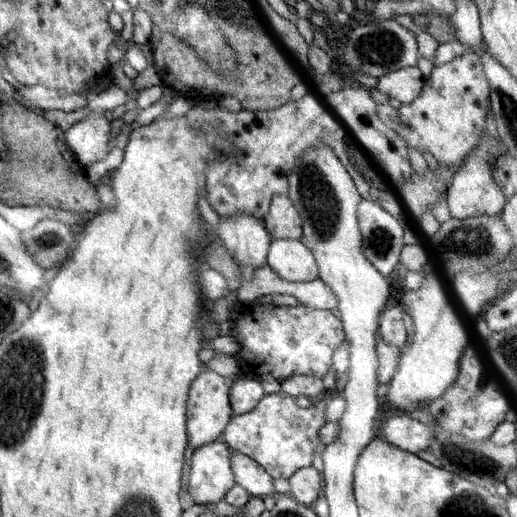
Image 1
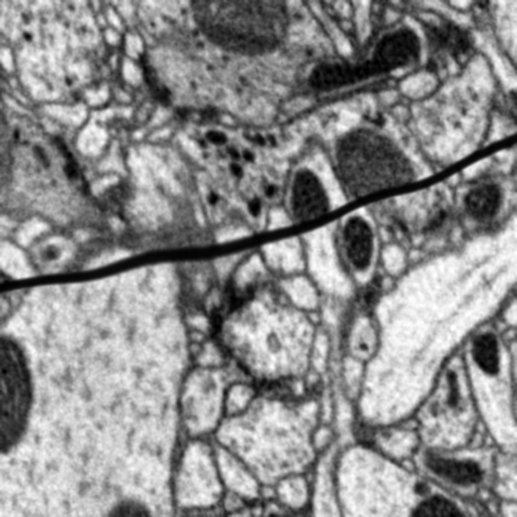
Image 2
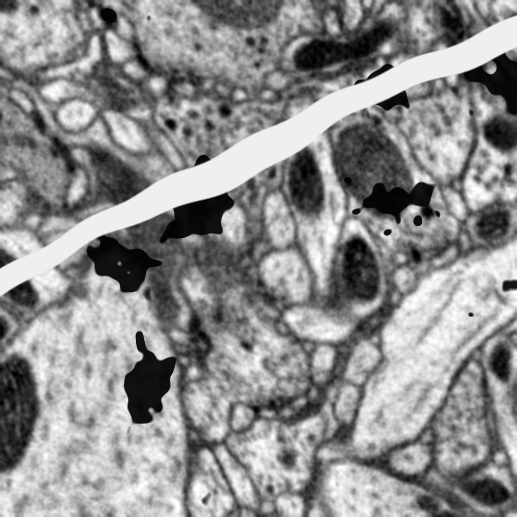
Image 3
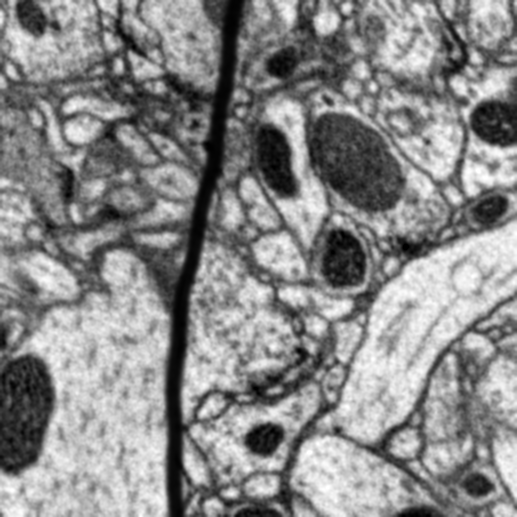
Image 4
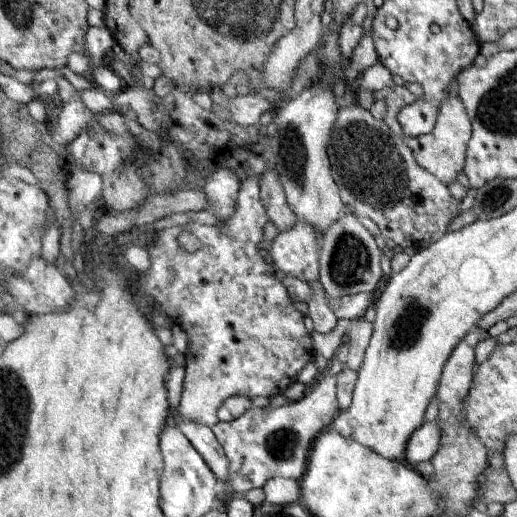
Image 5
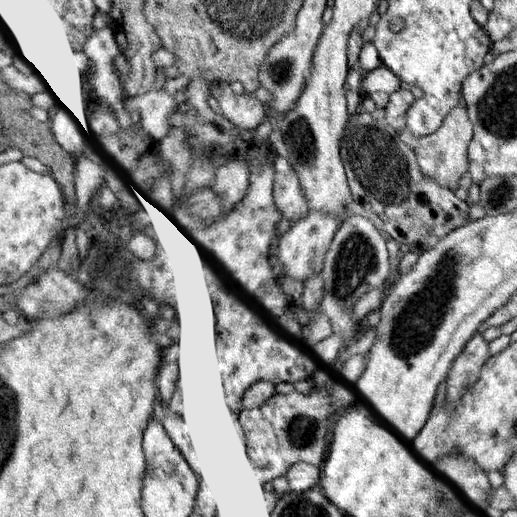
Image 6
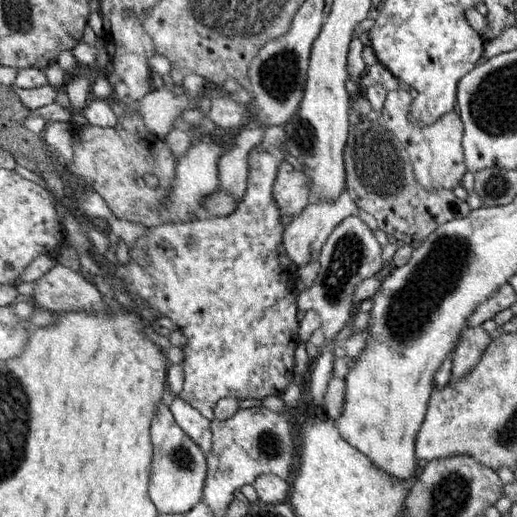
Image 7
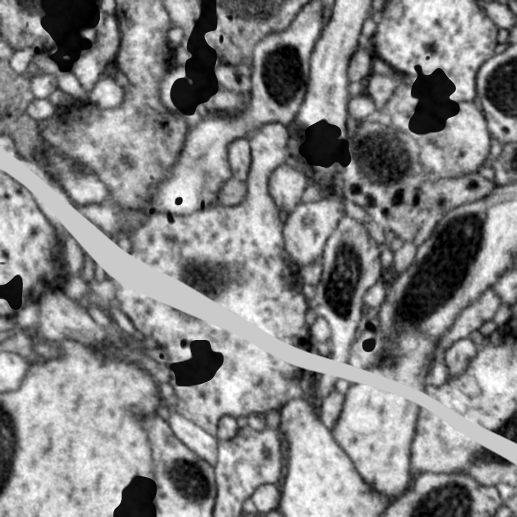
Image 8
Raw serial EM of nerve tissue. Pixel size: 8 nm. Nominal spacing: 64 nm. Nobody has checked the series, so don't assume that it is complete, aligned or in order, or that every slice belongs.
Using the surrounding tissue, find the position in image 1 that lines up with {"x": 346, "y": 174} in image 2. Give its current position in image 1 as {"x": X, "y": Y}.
{"x": 348, "y": 160}

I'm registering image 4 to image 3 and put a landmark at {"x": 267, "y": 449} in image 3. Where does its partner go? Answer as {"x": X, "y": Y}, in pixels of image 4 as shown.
{"x": 238, "y": 433}

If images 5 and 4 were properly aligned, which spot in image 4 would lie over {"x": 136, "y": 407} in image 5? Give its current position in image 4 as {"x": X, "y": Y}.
{"x": 156, "y": 411}

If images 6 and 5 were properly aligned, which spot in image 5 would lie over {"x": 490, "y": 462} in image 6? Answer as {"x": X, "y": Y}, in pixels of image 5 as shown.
{"x": 495, "y": 454}

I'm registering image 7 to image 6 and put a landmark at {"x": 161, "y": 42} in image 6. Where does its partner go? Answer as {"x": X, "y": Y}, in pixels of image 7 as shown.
{"x": 148, "y": 48}

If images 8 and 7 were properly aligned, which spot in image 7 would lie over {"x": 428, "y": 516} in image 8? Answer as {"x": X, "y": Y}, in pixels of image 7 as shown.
{"x": 434, "y": 505}

